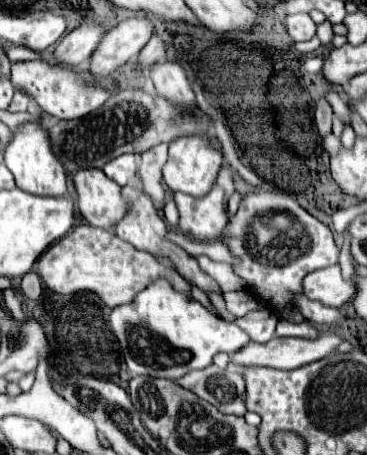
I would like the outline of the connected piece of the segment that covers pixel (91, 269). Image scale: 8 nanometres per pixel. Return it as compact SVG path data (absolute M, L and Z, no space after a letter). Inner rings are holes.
M76 224L64 238L54 242L36 262L36 270L52 292L72 294L78 290L92 290L110 308L132 302L132 298L136 298L136 294L140 294L140 290L144 290L156 278L168 278L174 290L192 296L190 284L178 272L160 264L150 252L136 250L132 244L120 240L112 232L86 224Z

